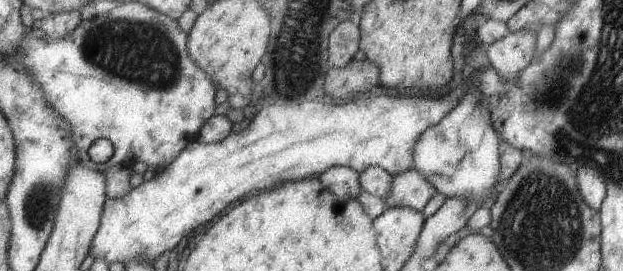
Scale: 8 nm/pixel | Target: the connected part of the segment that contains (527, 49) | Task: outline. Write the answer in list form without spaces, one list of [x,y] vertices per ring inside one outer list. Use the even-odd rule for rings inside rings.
[[[509,31],[501,40],[485,48],[487,60],[501,80],[517,80],[519,72],[531,62],[535,54],[535,32]]]

